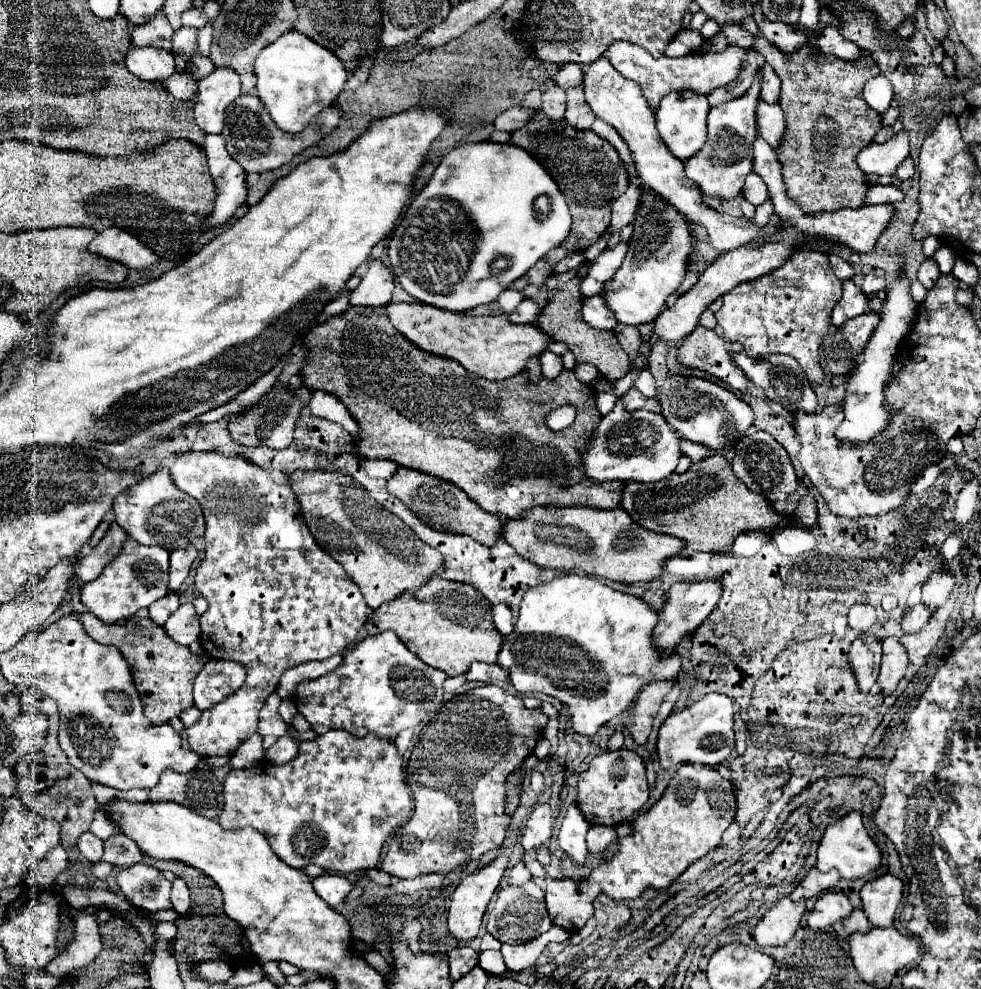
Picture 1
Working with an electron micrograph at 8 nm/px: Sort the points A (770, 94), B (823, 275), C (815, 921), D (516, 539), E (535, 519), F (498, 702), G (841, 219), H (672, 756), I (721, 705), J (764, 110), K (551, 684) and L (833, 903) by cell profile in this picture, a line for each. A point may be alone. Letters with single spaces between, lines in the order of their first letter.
A
B
C L
D E
F
G
H I
J
K

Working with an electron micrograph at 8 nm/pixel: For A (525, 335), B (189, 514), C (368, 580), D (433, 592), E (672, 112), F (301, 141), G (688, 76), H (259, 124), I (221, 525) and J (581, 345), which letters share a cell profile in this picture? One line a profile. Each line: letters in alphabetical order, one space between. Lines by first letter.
A
B
C
D
E
F H
G
I
J

